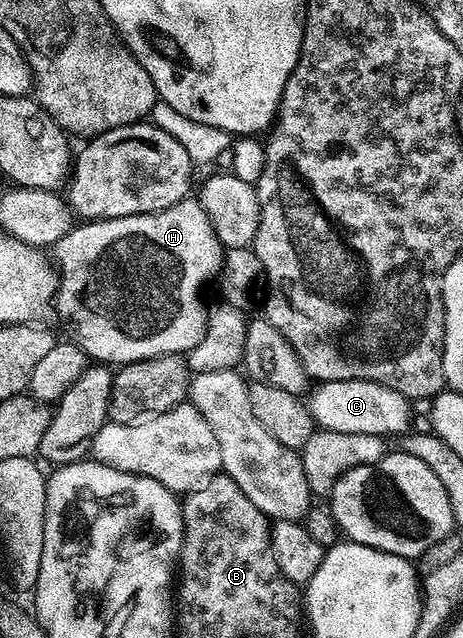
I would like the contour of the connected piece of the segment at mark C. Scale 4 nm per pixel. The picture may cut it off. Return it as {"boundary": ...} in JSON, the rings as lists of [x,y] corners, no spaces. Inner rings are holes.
{"boundary":[[[325,380],[316,383],[306,397],[305,407],[311,413],[311,419],[325,432],[390,438],[398,437],[412,427],[412,401],[397,390],[372,380]]]}

